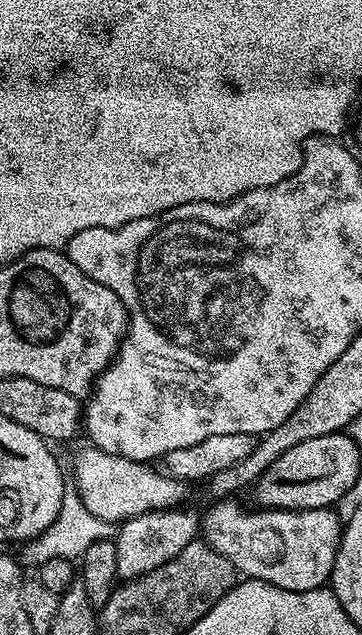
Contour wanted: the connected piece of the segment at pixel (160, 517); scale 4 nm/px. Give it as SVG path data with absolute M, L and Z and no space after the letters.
M180 510L147 511L119 524L114 542L118 549L118 576L121 580L139 579L141 575L178 557L178 553L182 553L186 545L193 543L202 527L201 516L192 511Z

